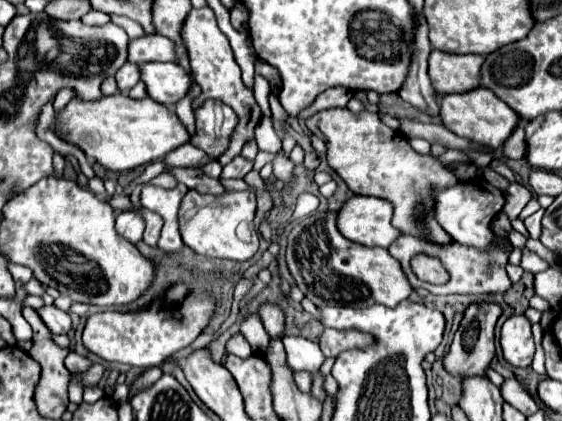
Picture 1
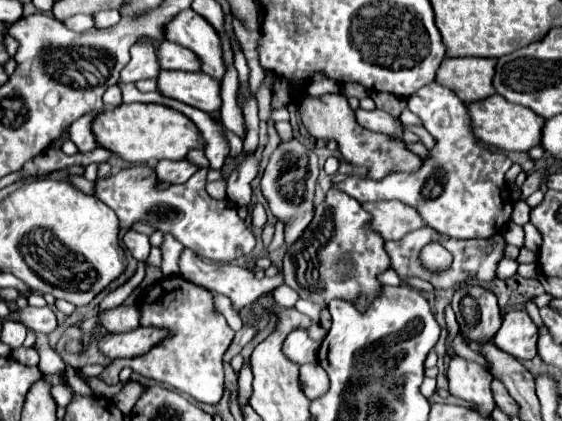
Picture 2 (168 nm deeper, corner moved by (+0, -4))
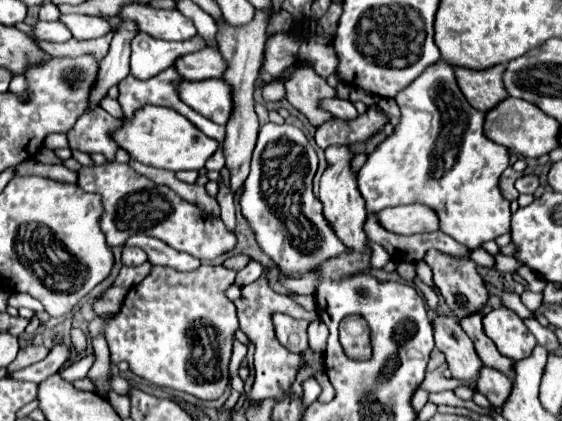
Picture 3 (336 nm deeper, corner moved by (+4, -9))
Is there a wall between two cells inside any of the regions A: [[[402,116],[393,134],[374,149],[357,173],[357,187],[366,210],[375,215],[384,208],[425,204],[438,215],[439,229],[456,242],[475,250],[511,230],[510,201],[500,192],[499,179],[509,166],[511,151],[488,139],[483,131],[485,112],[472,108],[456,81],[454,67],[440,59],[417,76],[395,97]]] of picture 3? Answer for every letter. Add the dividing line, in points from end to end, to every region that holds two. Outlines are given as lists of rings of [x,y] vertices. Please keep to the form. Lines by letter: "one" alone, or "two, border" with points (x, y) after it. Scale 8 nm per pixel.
A: one

